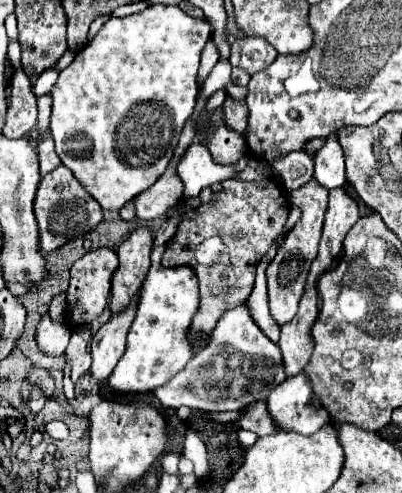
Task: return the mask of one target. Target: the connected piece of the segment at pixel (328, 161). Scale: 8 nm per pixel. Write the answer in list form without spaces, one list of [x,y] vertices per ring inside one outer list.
[[[329,135],[325,147],[315,155],[315,175],[313,177],[327,189],[343,187],[347,183],[343,151],[335,135]]]

